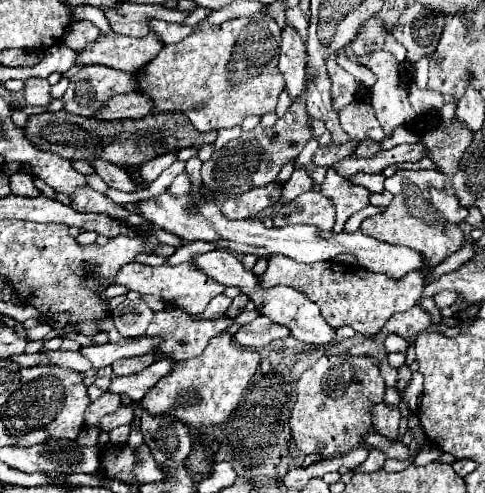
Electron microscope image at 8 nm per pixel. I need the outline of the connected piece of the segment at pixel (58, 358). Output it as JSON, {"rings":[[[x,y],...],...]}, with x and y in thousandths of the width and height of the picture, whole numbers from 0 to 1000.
{"rings":[[[118,708],[118,712],[105,712],[101,720],[105,720],[109,740],[130,744],[130,748],[151,748],[159,757],[179,757],[179,753],[192,748],[188,736],[163,712],[126,712],[126,708]]]}

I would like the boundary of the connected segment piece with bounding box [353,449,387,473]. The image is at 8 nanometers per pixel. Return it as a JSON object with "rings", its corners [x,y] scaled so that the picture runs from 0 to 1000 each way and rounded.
{"rings":[[[769,911],[769,915],[761,919],[761,927],[757,927],[740,947],[728,951],[728,959],[761,959],[761,955],[777,955],[777,951],[790,947],[794,931],[798,931],[798,927],[794,927],[790,919],[781,919],[777,911]]]}

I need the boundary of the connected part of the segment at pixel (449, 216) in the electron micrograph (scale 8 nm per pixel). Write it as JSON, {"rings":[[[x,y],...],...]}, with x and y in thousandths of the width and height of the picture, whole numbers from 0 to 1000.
{"rings":[[[889,387],[889,408],[897,412],[897,424],[918,440],[922,452],[951,452],[963,444],[963,424],[942,412],[942,400],[922,387]]]}

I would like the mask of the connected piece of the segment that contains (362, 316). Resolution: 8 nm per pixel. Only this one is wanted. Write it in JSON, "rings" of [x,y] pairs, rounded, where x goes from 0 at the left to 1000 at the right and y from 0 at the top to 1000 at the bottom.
{"rings":[[[563,517],[555,525],[555,542],[542,554],[538,566],[542,582],[567,582],[567,578],[592,578],[604,586],[616,586],[625,598],[633,598],[637,611],[645,611],[674,659],[682,663],[724,663],[736,675],[765,684],[777,675],[794,651],[827,631],[839,631],[852,623],[876,582],[876,558],[864,550],[839,554],[831,566],[806,566],[798,558],[765,554],[736,538],[707,538],[691,529],[662,529],[649,538],[625,538],[612,529],[600,529],[584,517]]]}

